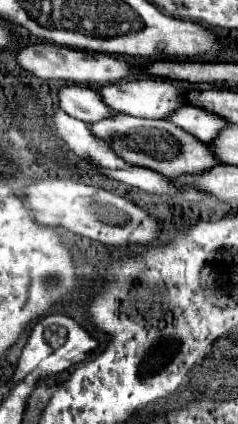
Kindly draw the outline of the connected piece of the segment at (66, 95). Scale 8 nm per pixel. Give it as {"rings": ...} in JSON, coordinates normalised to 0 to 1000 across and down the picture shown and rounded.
{"rings":[[[269,203],[252,208],[252,255],[353,288],[420,288],[479,274],[487,264],[445,250],[429,226],[361,203]]]}

